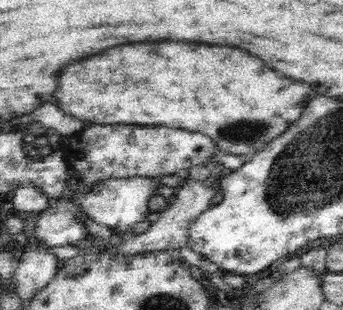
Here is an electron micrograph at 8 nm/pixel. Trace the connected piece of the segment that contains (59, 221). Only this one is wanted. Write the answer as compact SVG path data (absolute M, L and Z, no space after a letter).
M49 199L50 207L40 213L37 220L34 237L47 247L63 247L77 245L84 239L90 239L81 217L84 213L78 211L72 202L64 199Z

